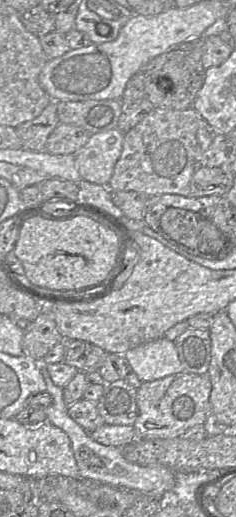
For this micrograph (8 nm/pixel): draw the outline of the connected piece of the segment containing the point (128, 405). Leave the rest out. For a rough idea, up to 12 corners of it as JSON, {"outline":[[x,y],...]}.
{"outline":[[124,379],[104,385],[96,402],[108,425],[133,425],[137,389]]}

